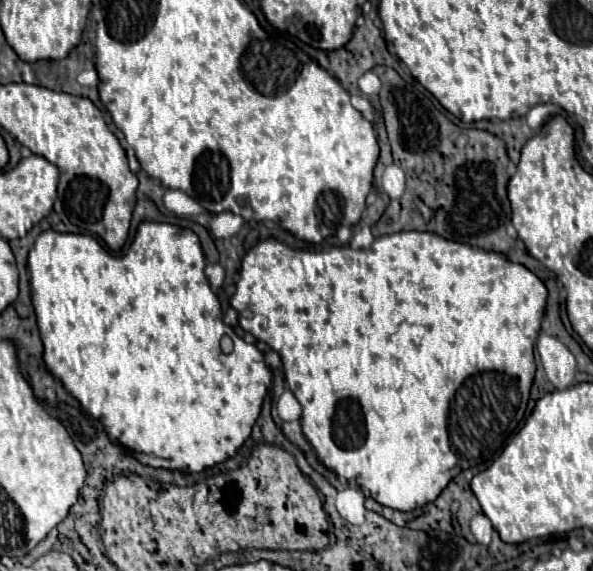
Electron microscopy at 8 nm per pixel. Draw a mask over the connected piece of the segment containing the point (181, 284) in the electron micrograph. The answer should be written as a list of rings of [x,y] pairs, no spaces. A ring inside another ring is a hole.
[[[158,221],[140,223],[138,233],[132,241],[132,247],[124,255],[108,253],[92,235],[58,233],[52,229],[42,231],[34,247],[30,249],[28,271],[30,271],[30,285],[32,285],[32,303],[34,303],[42,343],[44,343],[44,361],[48,363],[48,369],[52,371],[52,375],[60,375],[60,379],[64,379],[64,387],[68,387],[68,391],[72,391],[72,395],[80,399],[82,407],[92,417],[98,417],[104,423],[104,429],[108,431],[108,435],[112,435],[112,439],[116,439],[116,443],[132,449],[138,455],[138,459],[142,459],[142,463],[150,467],[202,471],[206,467],[212,467],[232,457],[234,451],[250,437],[252,425],[260,415],[262,399],[272,381],[272,373],[264,363],[262,351],[254,343],[246,343],[242,337],[238,337],[232,327],[224,325],[220,301],[210,289],[210,283],[204,275],[204,265],[206,265],[204,253],[202,253],[198,235],[194,231],[182,229],[170,223],[158,223]],[[222,335],[234,335],[232,355],[226,355],[220,351]]]

